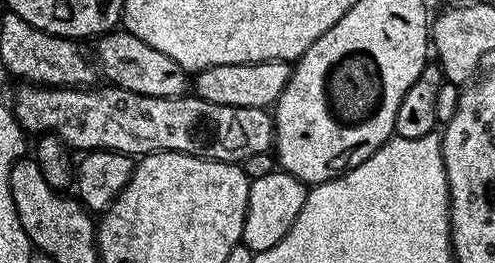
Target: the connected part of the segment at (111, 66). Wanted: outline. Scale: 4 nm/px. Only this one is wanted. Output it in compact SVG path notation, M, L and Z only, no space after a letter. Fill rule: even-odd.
M112 30L98 37L95 56L99 59L99 68L108 76L110 83L116 88L124 88L137 94L145 94L153 98L169 98L182 96L188 91L189 76L185 69L169 54L161 54L161 50L153 50L141 38L137 38L126 30Z

